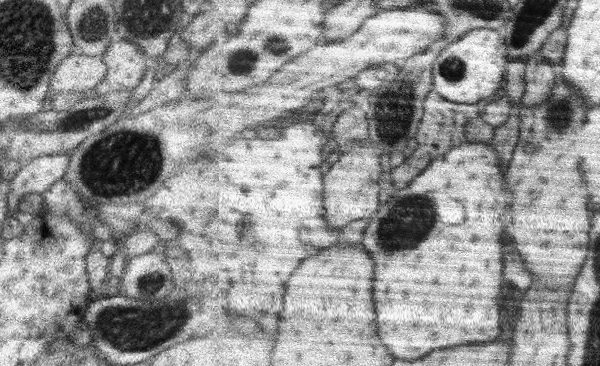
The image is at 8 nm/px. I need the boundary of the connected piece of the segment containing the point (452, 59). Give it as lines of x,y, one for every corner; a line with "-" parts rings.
480,28
470,32
464,36
464,39
458,40
454,44
450,44
436,62
434,68
435,73
435,90
438,94
442,94
444,98
453,100
454,102
461,102
464,104
474,104
494,96
500,88
505,88
508,62
508,46
503,32
492,28

